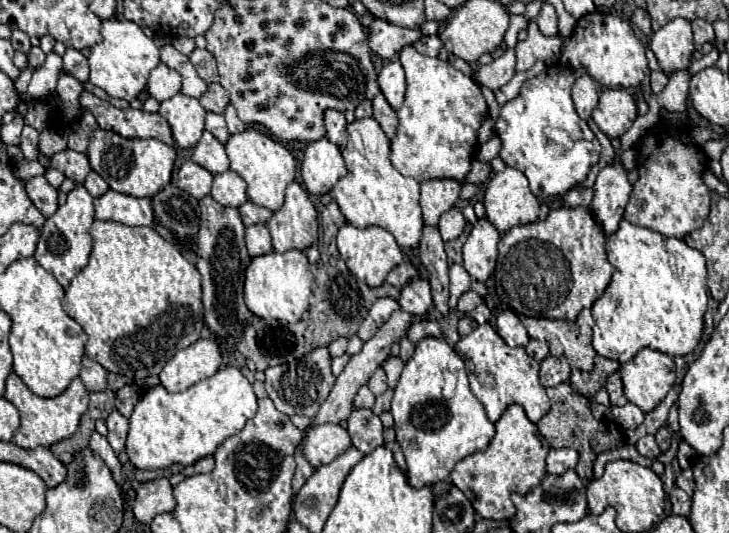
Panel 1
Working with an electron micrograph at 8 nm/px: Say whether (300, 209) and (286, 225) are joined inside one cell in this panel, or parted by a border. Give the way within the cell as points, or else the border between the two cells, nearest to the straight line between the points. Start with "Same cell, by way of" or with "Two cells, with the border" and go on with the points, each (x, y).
Same cell, by way of (288, 213)

